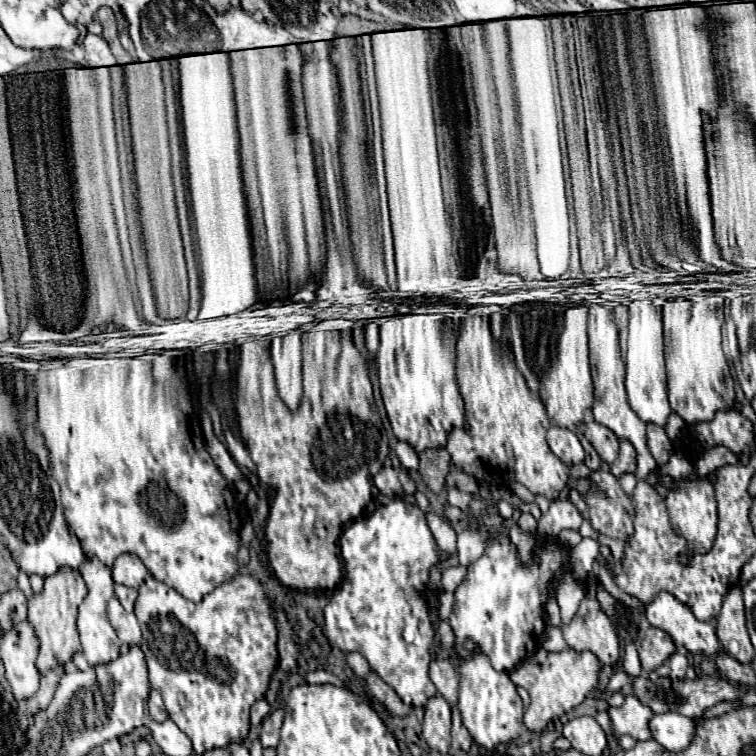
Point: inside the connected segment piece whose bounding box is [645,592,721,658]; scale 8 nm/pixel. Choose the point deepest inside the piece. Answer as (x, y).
(665, 612)

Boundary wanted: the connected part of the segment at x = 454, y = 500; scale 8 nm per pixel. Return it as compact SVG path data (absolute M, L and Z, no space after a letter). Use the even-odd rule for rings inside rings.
M451 488L451 490L447 492L447 500L449 500L451 506L457 506L457 508L461 508L461 510L467 512L469 506L471 506L473 494L469 494L469 492L461 492L461 490L457 490L457 488Z

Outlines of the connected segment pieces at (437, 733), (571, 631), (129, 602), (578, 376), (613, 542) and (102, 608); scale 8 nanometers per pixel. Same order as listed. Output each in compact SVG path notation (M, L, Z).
M437 694L425 704L423 720L423 738L431 750L447 754L451 748L451 706Z
M585 598L569 624L559 626L569 648L593 652L601 664L615 664L619 658L617 632L595 600Z
M115 584L115 596L119 598L119 602L123 604L125 610L133 610L135 598L137 598L137 590L135 588L127 588L121 584Z
M519 304L505 312L511 330L511 346L517 360L517 368L525 376L531 390L541 394L547 414L555 426L575 430L583 424L585 412L593 406L593 380L589 370L589 348L587 348L587 306L559 306L559 304Z
M599 534L598 539L601 545L606 545L610 548L611 553L616 559L621 559L624 555L625 543L623 540L611 539Z
M91 556L83 562L79 572L81 572L81 576L87 584L87 590L89 590L83 604L79 606L79 616L77 616L77 630L79 630L79 640L81 640L81 646L83 646L83 656L87 658L87 662L91 666L107 664L107 662L111 662L119 656L119 646L121 646L115 630L111 628L111 624L107 620L107 602L113 596L111 570L105 568L105 564L101 564L95 556Z

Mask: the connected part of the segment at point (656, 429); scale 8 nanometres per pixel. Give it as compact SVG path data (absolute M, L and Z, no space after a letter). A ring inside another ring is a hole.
M647 424L647 444L649 444L649 450L651 450L653 458L657 460L657 464L663 466L671 456L671 442L669 442L665 430L661 426Z

